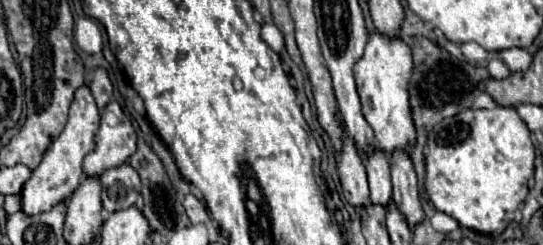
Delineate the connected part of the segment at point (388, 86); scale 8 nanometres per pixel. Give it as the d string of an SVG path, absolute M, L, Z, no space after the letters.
M372 34L364 56L354 66L354 76L362 100L364 118L368 118L368 124L374 130L376 146L380 146L386 156L392 154L392 150L410 150L410 146L416 142L416 128L408 104L408 84L412 76L410 48L400 38L388 40L380 34Z

